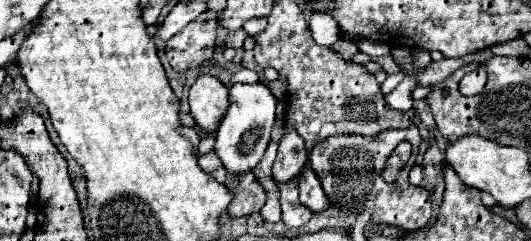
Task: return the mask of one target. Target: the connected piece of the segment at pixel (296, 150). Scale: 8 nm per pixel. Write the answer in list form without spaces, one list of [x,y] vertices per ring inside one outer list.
[[[286,130],[280,140],[278,156],[272,166],[274,180],[284,184],[292,180],[306,164],[308,164],[308,152],[304,150],[304,138],[300,138],[296,130]]]

